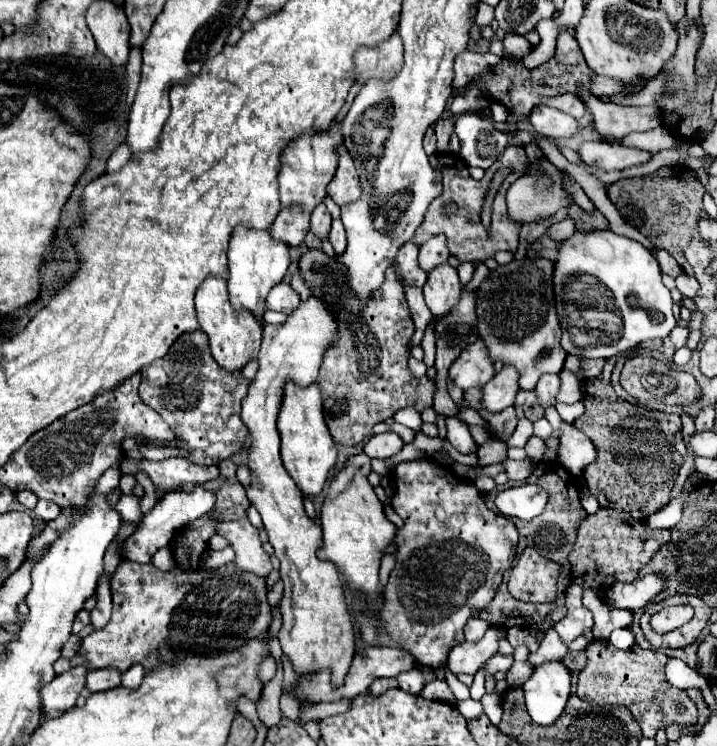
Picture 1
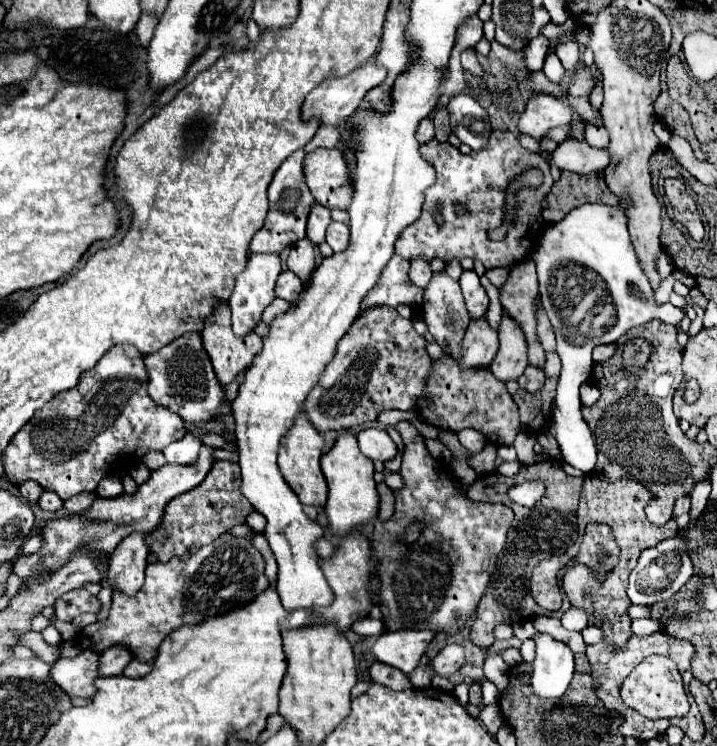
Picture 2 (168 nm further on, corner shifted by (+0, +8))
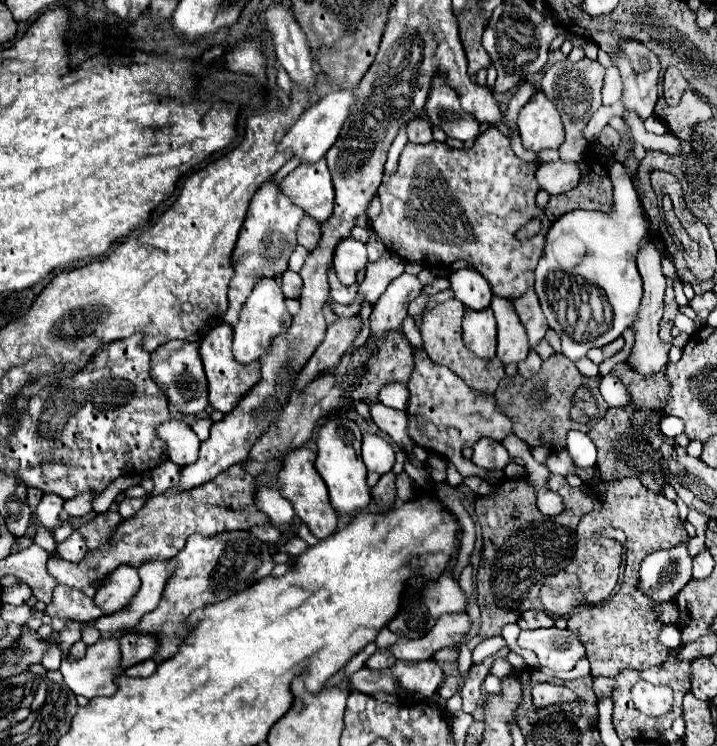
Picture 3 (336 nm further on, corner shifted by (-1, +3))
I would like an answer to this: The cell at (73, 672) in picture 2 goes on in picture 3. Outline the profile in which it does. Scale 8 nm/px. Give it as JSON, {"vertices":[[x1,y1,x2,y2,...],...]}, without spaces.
{"vertices":[[99,639,95,645,87,647,85,657,77,661,63,659,61,673,65,685,75,693,87,699,109,697,115,693,113,677,119,675,119,641,117,639]]}

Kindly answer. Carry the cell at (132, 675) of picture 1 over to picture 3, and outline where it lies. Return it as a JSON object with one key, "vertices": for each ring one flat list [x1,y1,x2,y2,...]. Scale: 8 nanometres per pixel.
{"vertices":[[147,659,143,663,137,663,137,665,129,667,129,669,125,669,125,675,129,675,129,677,149,677,155,671,155,667,157,667,155,661]]}

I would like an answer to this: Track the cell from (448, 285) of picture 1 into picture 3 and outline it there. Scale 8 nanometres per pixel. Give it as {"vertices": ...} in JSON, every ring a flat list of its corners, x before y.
{"vertices":[[455,297,443,303,437,303,433,309,427,309,423,315,423,325,421,325,421,337,423,337,423,347,427,355,439,363,449,367,453,373,457,373,469,387,473,387,479,393,493,393,499,385,499,381,505,377,505,371,501,367,501,361,497,357,493,359,477,359,469,349,465,349,461,341,461,323,465,315,465,305,457,301]]}

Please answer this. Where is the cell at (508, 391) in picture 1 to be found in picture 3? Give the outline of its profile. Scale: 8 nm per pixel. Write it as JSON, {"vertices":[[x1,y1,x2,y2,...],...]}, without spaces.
{"vertices":[[493,297,491,309,497,319,497,331,499,331,499,343,497,343,497,357,503,361,503,365,509,363,521,363,529,355,529,343,527,333,521,321,517,319,517,313,513,311,513,305,507,299]]}

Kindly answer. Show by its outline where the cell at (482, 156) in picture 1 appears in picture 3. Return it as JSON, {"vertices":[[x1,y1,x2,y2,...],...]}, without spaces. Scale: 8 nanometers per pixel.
{"vertices":[[443,77,433,81,433,89,429,93,425,111,433,125,443,129,449,137,459,141,471,141,479,135,479,123,475,117,469,117,467,111,461,109,457,93,445,83]]}

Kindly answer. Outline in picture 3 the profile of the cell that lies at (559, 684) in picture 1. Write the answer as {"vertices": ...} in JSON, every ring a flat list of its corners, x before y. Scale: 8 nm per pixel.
{"vertices":[[533,629,521,631,519,647,537,655,541,667,555,673,567,673,585,655,585,647,569,633,569,629]]}

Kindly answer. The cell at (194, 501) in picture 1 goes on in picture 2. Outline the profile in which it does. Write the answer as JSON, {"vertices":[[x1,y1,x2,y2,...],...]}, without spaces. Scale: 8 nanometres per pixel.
{"vertices":[[146,534,126,536,110,554,106,582,112,590,120,590,126,596,134,596,144,584,144,570,148,548,144,544]]}

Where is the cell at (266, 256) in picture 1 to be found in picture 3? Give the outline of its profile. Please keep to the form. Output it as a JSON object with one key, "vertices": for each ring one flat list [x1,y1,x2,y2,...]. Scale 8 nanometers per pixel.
{"vertices":[[259,277,257,285,253,287,245,305,241,307,237,325,233,327,233,333,235,333,233,355,235,355,235,359,241,363,251,363,251,361,261,359,265,349,271,343,271,337,283,333,289,327,289,321,291,321,291,315,285,309,285,297,283,297,283,291,281,291,281,285,277,283,277,279]]}

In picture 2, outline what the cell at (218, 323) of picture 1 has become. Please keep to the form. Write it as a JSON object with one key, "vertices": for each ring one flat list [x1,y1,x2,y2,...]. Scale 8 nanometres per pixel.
{"vertices":[[220,304,216,308,216,312,212,312,212,316,208,316,206,320,206,326,202,330,202,342,204,342,204,350,208,352,210,356,210,362,214,366,214,372,216,372,216,378,222,386,230,384,236,380,238,372,246,370,254,356,260,352,262,348,262,338,256,334,256,332,250,332,246,336,246,340,240,340,238,336,234,336,232,332,232,324,230,324,230,312,228,312,228,304]]}

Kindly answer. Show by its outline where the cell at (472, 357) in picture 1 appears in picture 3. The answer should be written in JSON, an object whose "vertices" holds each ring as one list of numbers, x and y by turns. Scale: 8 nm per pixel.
{"vertices":[[467,309,463,319,463,341,469,351,481,359,491,359,497,345,497,327,491,309,471,311]]}

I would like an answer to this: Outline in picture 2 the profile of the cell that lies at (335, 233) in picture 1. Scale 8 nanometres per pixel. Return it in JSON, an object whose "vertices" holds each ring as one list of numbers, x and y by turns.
{"vertices":[[332,222,332,224,328,226,326,242,332,246,334,252,344,252,344,250,348,248,348,240,350,240,350,232,348,232,348,226,346,226,346,224]]}

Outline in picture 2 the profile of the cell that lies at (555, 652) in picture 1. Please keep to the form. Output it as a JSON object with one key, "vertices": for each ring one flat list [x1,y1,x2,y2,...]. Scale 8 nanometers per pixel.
{"vertices":[[534,616,532,618,532,624,534,624,534,628,538,630,538,632,548,632,550,636,556,636,556,640,560,640,560,642,566,642,566,636,570,636,564,628,562,628,562,624,560,624,560,620,558,618,552,618,552,616]]}

